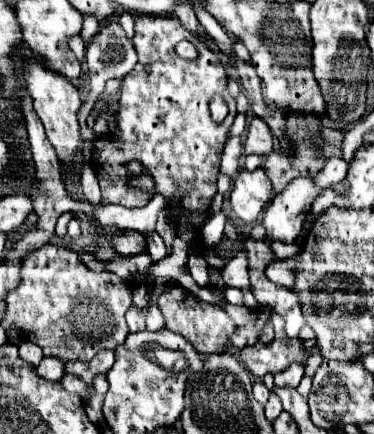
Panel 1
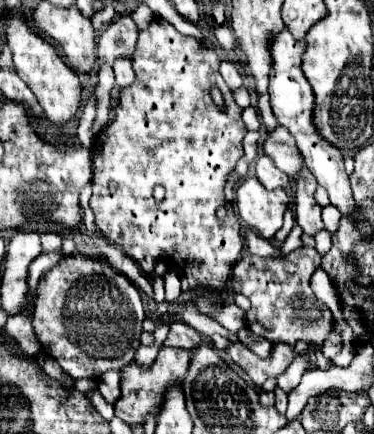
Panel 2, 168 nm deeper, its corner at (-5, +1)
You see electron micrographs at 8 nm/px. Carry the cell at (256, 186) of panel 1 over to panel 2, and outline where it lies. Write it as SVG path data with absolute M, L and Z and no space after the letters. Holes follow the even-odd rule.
M255 176L245 178L237 188L239 216L265 240L273 240L275 232L283 226L287 206L289 196L285 190L265 190Z

